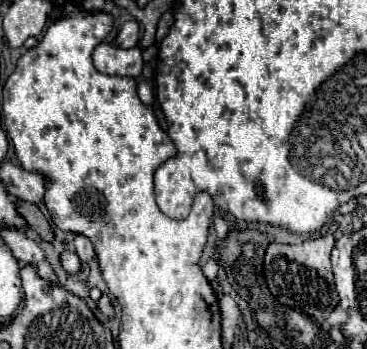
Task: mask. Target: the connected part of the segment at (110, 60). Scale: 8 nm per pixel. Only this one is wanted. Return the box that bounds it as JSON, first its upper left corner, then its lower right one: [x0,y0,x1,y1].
[93,43,143,79]

